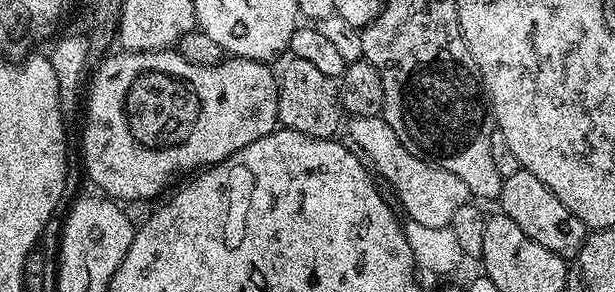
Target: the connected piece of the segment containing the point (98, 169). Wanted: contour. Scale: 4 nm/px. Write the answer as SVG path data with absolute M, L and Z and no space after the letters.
M173 47L164 49L143 49L140 51L120 51L105 57L96 65L91 73L91 80L87 85L87 100L83 105L83 121L85 126L81 129L81 153L85 156L85 173L98 185L104 196L118 202L145 200L161 192L165 184L176 173L188 174L190 171L200 170L202 167L217 165L223 159L227 159L235 151L255 143L255 139L263 139L263 135L273 132L278 128L277 119L277 75L266 62L255 59L226 56L214 65L200 65L197 62L188 61L185 54Z

